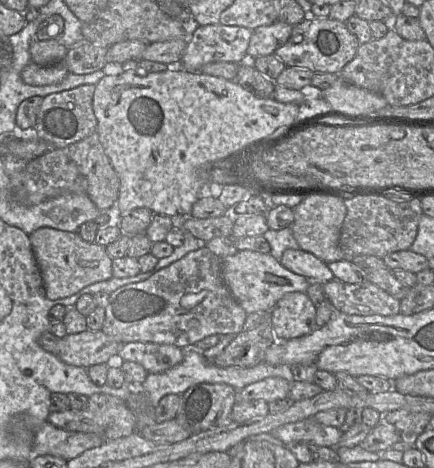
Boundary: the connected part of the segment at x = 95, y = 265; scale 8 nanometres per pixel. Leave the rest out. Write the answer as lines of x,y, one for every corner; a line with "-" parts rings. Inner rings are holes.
41,227
29,234
29,241
43,280
43,294
50,300
71,296
82,288
113,277
112,259
106,248
84,241
77,233

